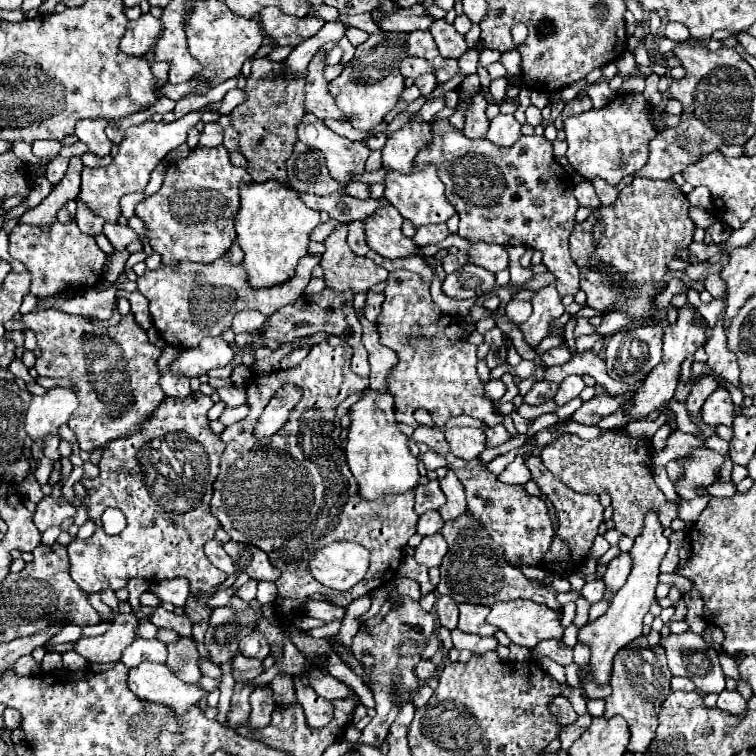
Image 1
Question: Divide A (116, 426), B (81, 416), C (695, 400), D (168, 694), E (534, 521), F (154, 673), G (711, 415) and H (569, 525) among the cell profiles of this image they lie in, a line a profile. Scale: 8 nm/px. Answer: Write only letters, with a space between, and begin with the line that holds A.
A B
C
D F
E
G
H

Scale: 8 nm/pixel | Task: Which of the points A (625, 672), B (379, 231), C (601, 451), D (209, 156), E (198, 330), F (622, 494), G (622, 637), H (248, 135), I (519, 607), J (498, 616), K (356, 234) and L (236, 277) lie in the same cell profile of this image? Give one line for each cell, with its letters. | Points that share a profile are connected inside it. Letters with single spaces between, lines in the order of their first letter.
A
B
C F
D
E L
G
H
I J
K

